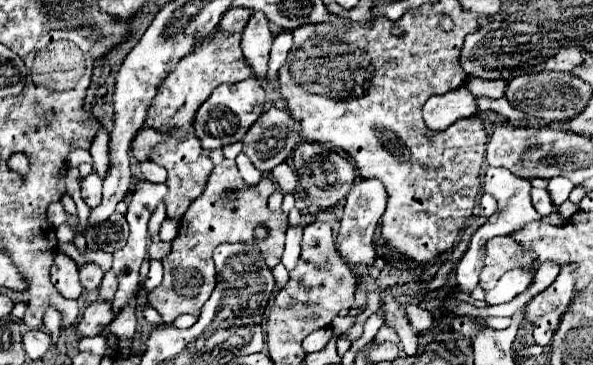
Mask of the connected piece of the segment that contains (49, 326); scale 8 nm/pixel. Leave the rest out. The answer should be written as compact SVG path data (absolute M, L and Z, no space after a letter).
M47 308L45 310L45 332L49 332L52 338L53 349L56 348L58 338L60 336L61 328L61 314L59 311L55 310L55 308Z

